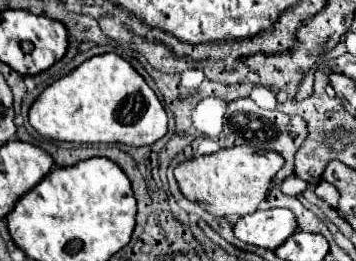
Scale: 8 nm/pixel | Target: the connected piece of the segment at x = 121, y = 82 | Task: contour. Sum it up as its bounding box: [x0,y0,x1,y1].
[30,53,168,145]

